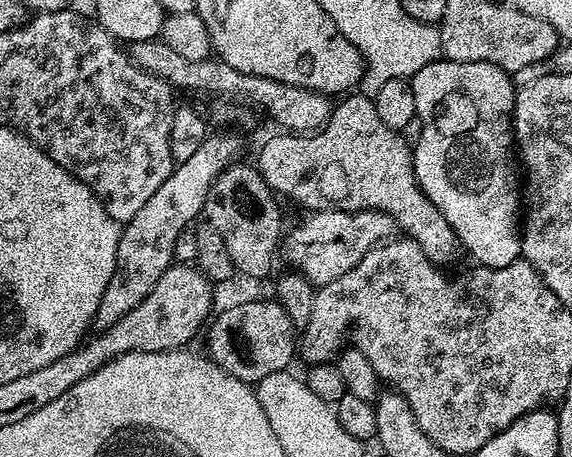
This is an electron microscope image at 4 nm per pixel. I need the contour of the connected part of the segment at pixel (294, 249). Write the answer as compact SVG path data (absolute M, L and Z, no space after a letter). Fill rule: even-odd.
M341 209L314 211L303 225L287 232L284 237L284 253L297 272L315 283L327 285L340 275L352 271L366 257L366 252L379 243L385 243L395 236L394 220L386 213L374 209L362 209L358 213L343 213Z

